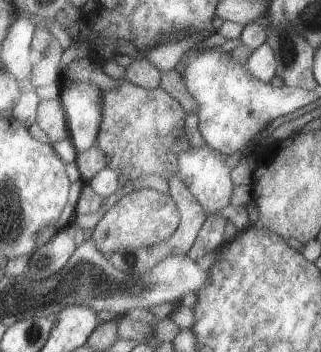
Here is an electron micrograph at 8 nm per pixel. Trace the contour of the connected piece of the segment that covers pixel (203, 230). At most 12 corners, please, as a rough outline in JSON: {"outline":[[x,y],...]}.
{"outline":[[215,214],[204,221],[187,253],[197,259],[217,252],[228,220]]}

